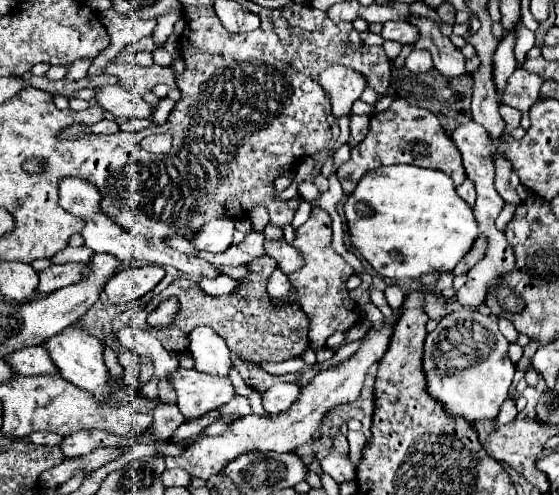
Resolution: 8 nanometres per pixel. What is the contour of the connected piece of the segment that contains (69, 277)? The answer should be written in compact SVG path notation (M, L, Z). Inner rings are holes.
M64 263L64 265L50 265L48 269L38 273L38 289L36 293L40 295L48 295L60 287L72 285L80 279L80 275L84 275L86 263Z

